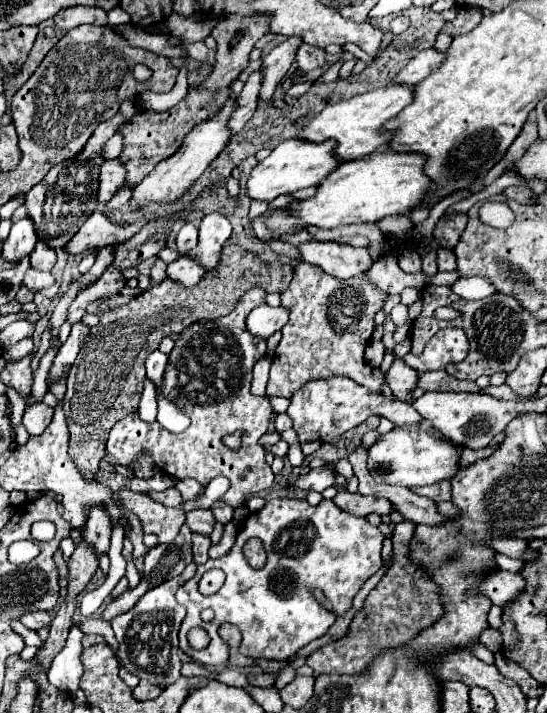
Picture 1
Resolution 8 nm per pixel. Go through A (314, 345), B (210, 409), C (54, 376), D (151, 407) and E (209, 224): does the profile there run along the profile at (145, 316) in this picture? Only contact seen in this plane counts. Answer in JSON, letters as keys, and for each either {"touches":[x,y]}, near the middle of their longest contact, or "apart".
{"A":{"touches":[289,281]},"B":{"touches":[225,315]},"C":{"touches":[78,352]},"D":{"touches":[141,394]},"E":{"touches":[219,260]}}

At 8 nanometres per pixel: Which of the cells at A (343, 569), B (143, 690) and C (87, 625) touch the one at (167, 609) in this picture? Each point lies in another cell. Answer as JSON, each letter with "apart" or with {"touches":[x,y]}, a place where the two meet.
{"A":{"touches":[182,605]},"B":{"touches":[152,682]},"C":{"touches":[114,637]}}

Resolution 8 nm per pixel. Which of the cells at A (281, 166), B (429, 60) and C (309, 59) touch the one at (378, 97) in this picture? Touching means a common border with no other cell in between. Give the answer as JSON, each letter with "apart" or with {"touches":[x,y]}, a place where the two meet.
{"A":{"touches":[319,143]},"B":{"touches":[404,84]},"C":"apart"}

